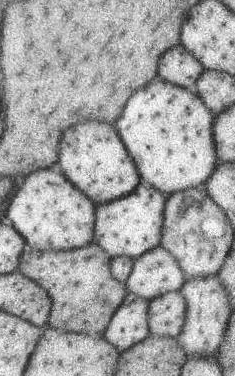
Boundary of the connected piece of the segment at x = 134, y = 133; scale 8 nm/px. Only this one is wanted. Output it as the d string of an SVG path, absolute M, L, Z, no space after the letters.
M155 77L131 93L112 126L133 159L141 181L163 194L173 194L191 187L202 187L218 165L212 135L213 121L213 114L195 93Z

